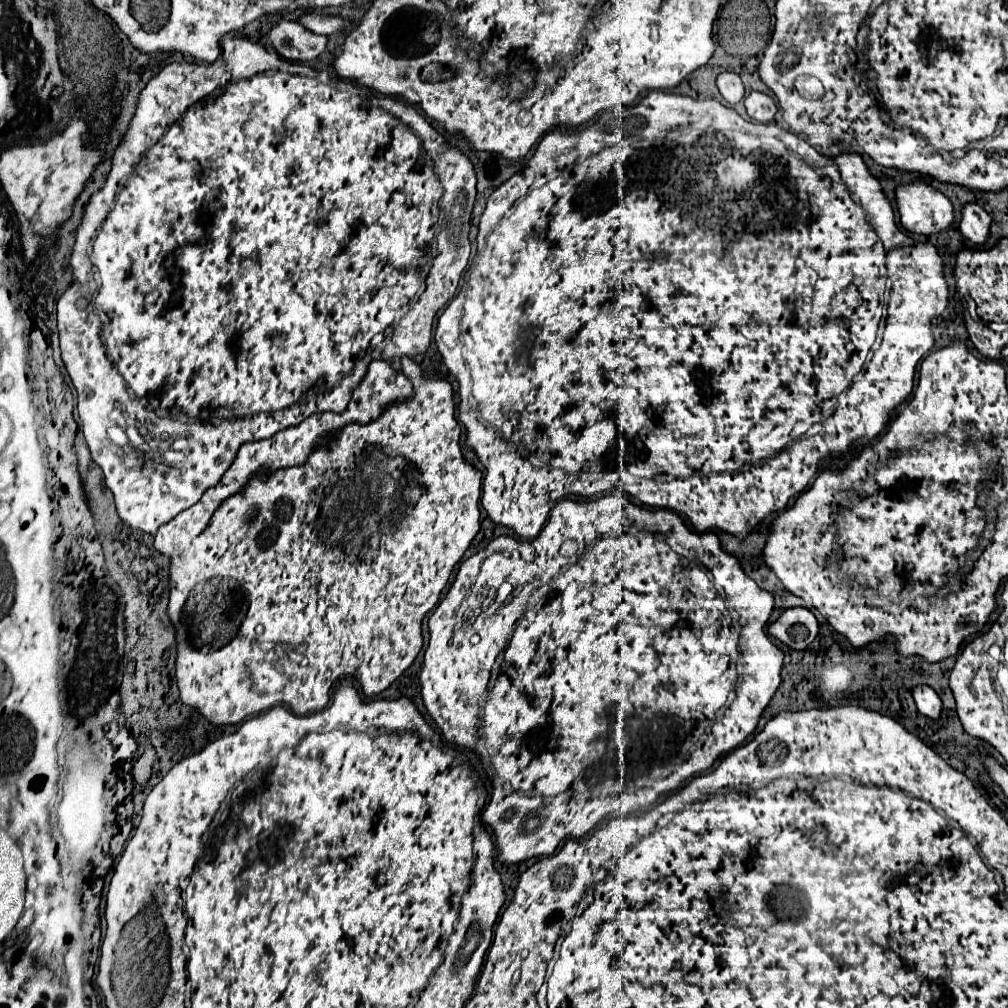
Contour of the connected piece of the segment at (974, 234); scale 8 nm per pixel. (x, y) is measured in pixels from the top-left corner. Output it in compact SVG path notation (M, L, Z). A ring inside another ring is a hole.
M975 203L963 207L963 217L961 217L959 229L965 239L969 239L975 245L983 245L989 237L989 227L991 227L991 217L983 207L979 207Z

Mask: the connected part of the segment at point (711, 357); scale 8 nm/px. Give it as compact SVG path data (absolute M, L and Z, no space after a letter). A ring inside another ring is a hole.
M647 91L641 101L637 105L625 107L625 109L616 109L616 107L625 107L617 105L605 111L599 111L597 116L600 116L595 123L591 123L587 127L586 123L578 127L555 127L545 133L545 137L541 139L541 143L537 145L537 151L533 153L533 157L529 159L527 167L513 175L509 181L505 181L501 187L497 187L493 191L493 195L487 201L485 213L480 218L478 225L478 235L476 238L477 257L472 259L469 263L468 269L464 274L464 283L467 284L467 289L463 289L457 294L457 297L447 305L447 309L443 311L443 315L439 317L437 323L437 331L435 331L435 343L437 349L445 361L445 365L449 367L449 371L457 377L459 385L461 385L461 405L459 405L459 421L465 425L467 429L467 445L471 449L475 449L479 461L485 465L487 475L483 481L483 495L481 495L481 503L487 509L489 517L505 527L515 529L515 533L519 537L525 539L535 539L539 535L539 531L543 529L545 521L549 519L551 509L565 497L569 495L587 495L587 497L595 497L601 493L627 493L631 497L635 497L638 502L643 503L647 507L655 507L655 509L669 509L675 513L683 513L691 525L695 527L695 531L725 531L731 533L739 539L747 537L751 533L753 527L757 527L767 515L783 511L787 507L787 503L801 495L809 481L813 479L813 475L817 473L817 469L823 467L823 461L829 461L831 457L839 457L843 455L851 443L855 443L857 439L863 441L871 441L875 439L881 429L885 427L885 423L891 417L891 411L905 401L905 397L911 393L913 389L913 377L915 377L915 369L919 365L919 361L933 349L933 335L931 335L931 321L933 317L939 317L945 307L947 307L947 297L949 297L949 289L947 289L947 281L943 275L943 259L939 257L937 249L931 243L915 243L913 239L909 239L907 235L903 235L899 231L899 227L893 221L893 209L891 203L887 199L887 195L883 193L879 181L871 175L871 171L867 169L867 165L863 163L863 159L859 155L839 155L835 159L827 159L823 155L819 155L807 141L803 141L799 135L781 129L775 123L753 123L753 121L745 121L741 115L737 115L733 109L723 107L719 101L715 99L691 99L691 97L683 97L683 95L675 95L675 93L663 93L663 91ZM885 277L891 277L893 281L893 289L889 299L889 306L887 308L888 315L885 321L885 329L883 329L883 339L881 345L873 351L875 339L877 339L877 329L879 329L879 321L881 321L881 309L884 307L884 291L885 291ZM524 328L537 328L533 333L535 337L531 337L529 347L521 347L519 351L516 350L521 345L520 333Z

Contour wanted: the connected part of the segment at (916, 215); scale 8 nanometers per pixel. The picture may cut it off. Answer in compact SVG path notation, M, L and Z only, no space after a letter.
M923 181L901 185L895 195L901 225L911 233L929 237L949 229L955 221L951 201Z

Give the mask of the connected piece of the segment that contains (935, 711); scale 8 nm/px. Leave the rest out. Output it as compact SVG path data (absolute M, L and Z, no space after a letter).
M919 685L913 689L913 697L917 703L917 709L921 715L929 717L929 719L939 719L941 711L943 711L943 703L939 699L939 695L929 687L929 685Z

